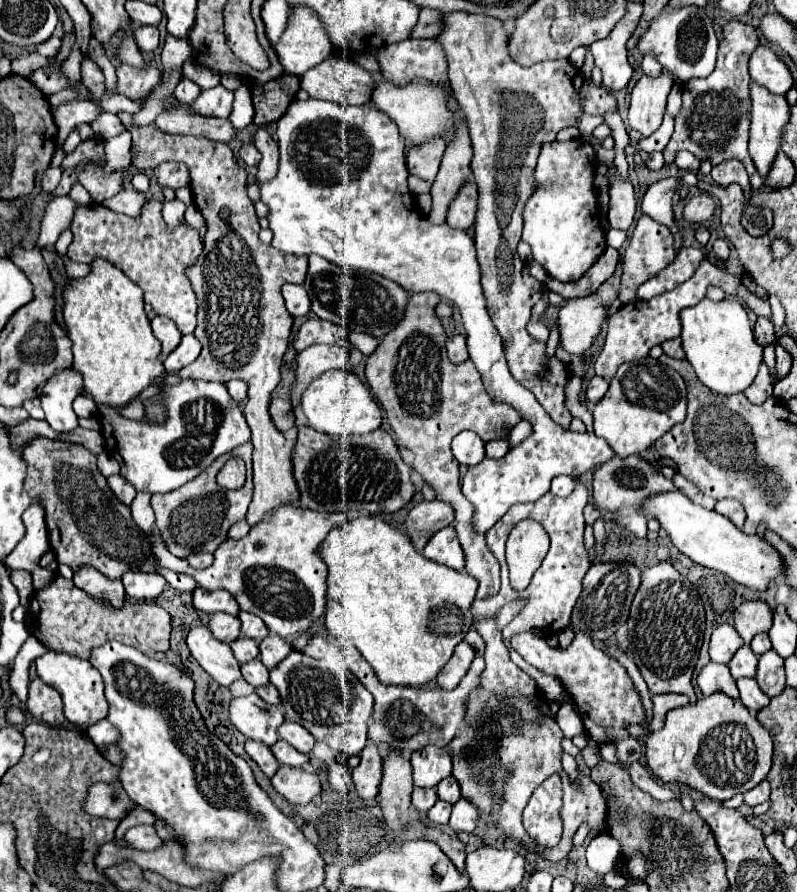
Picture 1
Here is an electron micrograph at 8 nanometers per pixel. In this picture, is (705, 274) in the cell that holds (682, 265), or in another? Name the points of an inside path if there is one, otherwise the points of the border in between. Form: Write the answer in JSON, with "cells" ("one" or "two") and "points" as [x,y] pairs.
{"cells":"two","points":[[637,300],[649,301],[654,297],[669,293],[672,289],[688,281],[690,277],[693,277],[702,261],[711,259]]}

